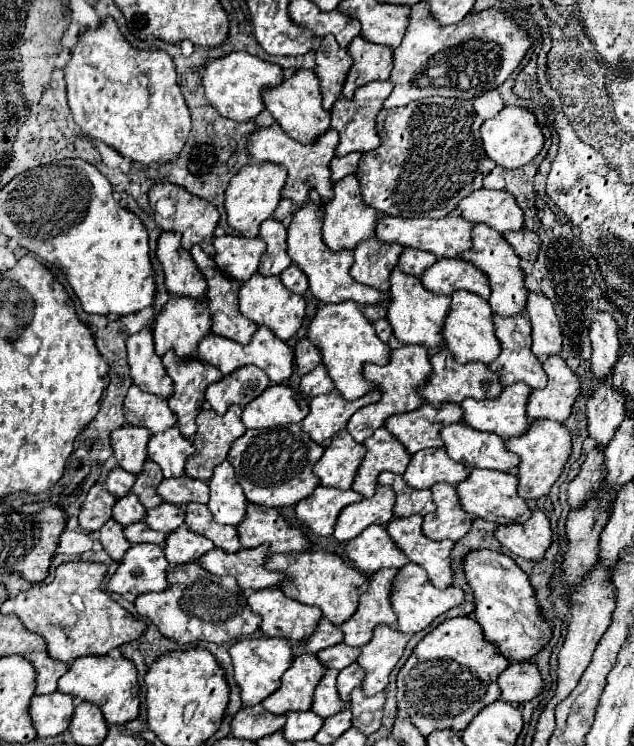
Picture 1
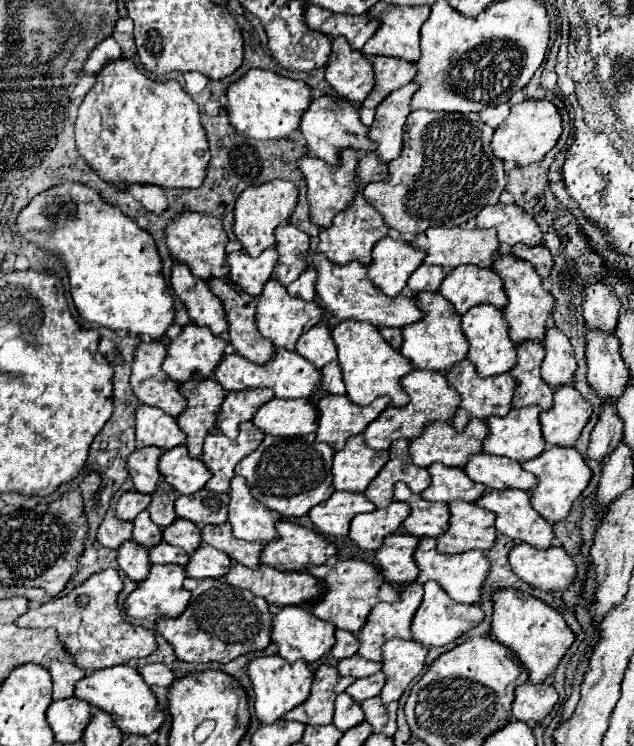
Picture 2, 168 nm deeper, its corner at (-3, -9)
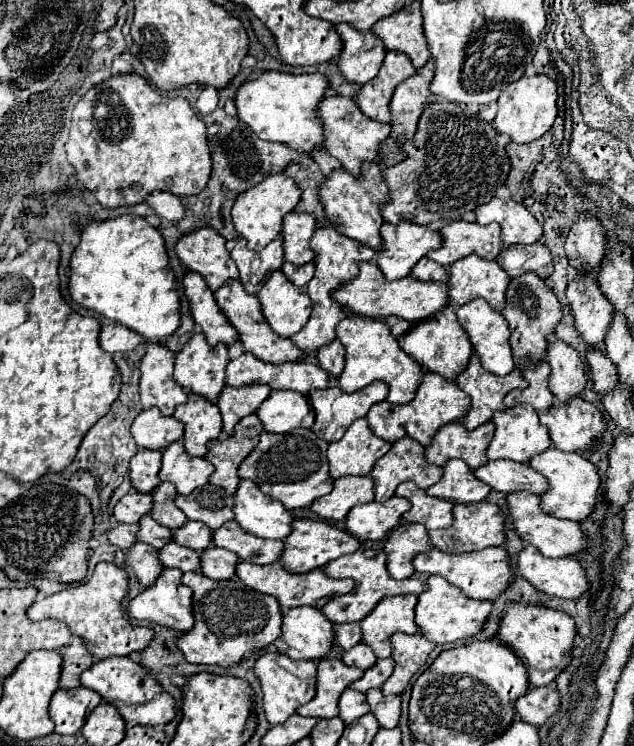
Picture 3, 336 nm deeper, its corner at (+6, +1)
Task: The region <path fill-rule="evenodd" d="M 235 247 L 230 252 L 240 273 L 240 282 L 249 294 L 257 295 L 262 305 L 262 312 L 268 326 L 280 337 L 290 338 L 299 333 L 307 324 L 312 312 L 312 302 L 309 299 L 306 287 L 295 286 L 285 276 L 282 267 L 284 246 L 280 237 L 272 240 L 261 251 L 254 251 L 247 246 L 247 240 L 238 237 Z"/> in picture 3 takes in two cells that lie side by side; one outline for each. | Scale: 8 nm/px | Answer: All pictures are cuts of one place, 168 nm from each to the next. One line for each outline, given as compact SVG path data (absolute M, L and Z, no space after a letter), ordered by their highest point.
M238 237L235 247L230 252L240 273L240 282L249 294L256 295L269 276L282 270L286 261L284 246L280 237L272 240L261 251L254 251L247 246L247 240Z
M277 270L256 293L268 326L280 337L290 338L307 324L312 302L306 287L295 286L282 270Z

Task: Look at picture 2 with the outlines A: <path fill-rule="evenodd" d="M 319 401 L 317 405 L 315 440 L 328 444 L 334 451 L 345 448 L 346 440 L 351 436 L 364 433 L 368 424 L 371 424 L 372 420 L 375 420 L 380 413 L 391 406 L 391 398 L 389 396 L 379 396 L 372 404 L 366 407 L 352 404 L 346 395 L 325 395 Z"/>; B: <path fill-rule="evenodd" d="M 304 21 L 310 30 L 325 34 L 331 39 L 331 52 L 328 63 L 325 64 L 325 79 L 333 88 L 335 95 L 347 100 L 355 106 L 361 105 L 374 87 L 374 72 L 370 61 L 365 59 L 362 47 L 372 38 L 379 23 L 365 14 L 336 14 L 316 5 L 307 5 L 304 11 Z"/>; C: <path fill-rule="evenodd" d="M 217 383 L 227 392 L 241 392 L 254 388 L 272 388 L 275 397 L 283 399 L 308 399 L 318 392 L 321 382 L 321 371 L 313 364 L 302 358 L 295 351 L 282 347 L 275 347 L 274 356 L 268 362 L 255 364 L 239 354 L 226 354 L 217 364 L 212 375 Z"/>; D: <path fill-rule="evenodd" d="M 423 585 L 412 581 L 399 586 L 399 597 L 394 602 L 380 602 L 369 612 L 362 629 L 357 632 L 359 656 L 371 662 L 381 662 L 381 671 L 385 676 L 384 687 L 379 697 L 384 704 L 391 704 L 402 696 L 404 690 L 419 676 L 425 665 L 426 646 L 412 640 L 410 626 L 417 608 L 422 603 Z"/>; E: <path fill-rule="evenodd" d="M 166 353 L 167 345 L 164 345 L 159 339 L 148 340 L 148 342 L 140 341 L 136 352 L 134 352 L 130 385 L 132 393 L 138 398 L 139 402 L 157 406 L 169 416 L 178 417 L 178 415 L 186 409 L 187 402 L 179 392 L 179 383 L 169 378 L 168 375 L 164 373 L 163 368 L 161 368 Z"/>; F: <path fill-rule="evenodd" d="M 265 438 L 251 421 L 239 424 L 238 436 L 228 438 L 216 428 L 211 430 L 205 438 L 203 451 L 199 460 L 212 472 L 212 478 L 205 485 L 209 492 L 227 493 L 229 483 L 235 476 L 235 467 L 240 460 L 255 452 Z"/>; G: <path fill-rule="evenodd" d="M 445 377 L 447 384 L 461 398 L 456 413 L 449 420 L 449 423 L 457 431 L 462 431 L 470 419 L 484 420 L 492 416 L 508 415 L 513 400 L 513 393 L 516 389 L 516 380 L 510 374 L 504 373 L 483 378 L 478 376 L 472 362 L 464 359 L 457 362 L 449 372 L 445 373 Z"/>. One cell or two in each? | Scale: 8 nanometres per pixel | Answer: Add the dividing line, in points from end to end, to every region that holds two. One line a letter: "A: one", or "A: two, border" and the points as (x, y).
A: one
B: two, border (331, 39), (339, 35), (352, 47), (361, 51)
C: one
D: two, border (410, 639), (402, 639), (400, 637), (388, 639), (381, 646), (381, 661)
E: one
F: one
G: one

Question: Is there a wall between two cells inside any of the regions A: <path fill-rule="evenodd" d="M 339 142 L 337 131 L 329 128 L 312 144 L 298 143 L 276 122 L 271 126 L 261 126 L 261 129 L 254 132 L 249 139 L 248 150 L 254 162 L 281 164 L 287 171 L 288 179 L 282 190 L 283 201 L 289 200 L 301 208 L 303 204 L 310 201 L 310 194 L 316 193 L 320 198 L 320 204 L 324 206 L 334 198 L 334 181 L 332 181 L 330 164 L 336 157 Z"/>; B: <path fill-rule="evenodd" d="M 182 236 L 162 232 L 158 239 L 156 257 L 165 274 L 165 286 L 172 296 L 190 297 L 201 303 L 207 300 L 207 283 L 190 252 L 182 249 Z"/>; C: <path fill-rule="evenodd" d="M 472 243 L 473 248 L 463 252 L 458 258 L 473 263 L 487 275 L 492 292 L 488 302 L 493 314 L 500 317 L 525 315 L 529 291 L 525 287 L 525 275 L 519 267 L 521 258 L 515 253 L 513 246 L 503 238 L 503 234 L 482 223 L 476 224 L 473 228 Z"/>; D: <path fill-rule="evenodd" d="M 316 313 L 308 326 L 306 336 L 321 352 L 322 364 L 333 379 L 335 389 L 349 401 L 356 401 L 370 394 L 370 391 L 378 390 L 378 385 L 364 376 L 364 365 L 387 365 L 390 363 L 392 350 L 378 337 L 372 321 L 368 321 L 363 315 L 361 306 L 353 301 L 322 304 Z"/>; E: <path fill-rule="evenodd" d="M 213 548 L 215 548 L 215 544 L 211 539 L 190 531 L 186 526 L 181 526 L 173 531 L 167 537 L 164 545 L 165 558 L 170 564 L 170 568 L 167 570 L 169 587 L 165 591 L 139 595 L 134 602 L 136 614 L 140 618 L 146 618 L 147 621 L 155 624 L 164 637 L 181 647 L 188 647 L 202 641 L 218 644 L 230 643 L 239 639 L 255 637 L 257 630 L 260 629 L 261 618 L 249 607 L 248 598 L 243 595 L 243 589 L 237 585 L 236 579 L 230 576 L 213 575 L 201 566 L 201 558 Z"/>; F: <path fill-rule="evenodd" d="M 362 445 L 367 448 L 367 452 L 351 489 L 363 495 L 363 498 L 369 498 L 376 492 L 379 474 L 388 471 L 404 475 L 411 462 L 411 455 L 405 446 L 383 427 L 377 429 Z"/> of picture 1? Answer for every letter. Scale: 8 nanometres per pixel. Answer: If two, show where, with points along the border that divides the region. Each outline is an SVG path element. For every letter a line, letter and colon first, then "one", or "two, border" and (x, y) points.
A: one
B: one
C: one
D: one
E: two, border (199, 562), (191, 561), (170, 566)
F: one

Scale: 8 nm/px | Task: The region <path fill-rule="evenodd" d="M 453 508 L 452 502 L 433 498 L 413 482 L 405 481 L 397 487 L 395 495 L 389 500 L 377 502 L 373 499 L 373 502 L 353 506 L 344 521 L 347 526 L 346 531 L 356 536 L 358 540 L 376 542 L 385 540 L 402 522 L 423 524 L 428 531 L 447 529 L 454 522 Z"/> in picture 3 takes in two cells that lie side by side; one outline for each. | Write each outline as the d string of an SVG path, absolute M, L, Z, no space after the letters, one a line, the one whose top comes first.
M405 481L397 487L396 496L411 502L411 509L402 518L404 523L423 524L428 531L447 529L453 525L454 516L452 502L433 498L426 490L418 488L413 482Z
M393 495L383 502L358 504L353 506L344 519L346 531L360 541L383 541L389 533L402 523L402 518L411 509L411 502Z

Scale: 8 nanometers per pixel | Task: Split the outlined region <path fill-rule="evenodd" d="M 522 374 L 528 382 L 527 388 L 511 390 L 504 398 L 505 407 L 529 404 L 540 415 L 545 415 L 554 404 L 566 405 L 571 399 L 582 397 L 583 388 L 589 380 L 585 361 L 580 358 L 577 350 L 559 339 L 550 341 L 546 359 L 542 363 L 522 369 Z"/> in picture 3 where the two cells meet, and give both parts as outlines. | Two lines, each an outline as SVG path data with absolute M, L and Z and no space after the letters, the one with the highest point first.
M559 339L550 341L545 360L551 369L548 386L555 404L566 405L571 399L582 397L589 377L577 350Z
M546 362L522 369L523 377L528 382L525 389L514 389L504 398L506 408L514 408L520 404L529 404L540 415L545 415L554 406L554 395L549 389L551 369Z

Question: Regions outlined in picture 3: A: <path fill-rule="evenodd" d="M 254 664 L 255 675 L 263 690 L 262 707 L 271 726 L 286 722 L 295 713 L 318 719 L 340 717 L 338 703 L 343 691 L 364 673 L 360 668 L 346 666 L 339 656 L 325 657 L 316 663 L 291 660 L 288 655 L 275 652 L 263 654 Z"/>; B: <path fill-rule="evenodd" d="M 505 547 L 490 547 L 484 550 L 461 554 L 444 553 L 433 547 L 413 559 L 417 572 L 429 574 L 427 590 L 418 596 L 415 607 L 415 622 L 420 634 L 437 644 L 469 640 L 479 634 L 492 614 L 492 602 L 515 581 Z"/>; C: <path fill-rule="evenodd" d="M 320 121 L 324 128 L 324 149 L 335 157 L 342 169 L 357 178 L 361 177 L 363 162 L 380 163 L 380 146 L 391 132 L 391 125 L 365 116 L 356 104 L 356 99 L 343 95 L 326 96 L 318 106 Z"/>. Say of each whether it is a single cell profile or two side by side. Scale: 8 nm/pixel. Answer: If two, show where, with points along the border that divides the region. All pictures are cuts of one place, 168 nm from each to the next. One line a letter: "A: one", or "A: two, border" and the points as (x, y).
A: two, border (318, 663), (316, 665), (315, 695), (301, 705), (296, 712)
B: two, border (430, 575), (436, 574), (444, 577), (468, 597), (487, 599), (491, 602)
C: one

